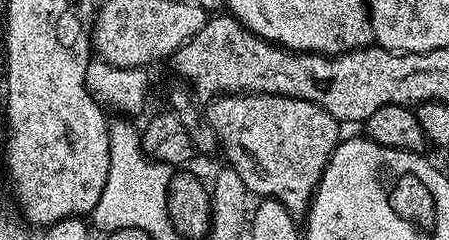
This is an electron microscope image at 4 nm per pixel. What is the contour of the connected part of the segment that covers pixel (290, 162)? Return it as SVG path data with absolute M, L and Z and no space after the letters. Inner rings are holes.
M257 92L255 94L225 94L209 99L206 104L206 113L208 120L219 140L219 147L222 152L228 155L227 163L237 172L238 177L242 178L245 186L248 187L249 193L256 198L275 198L278 202L282 202L282 206L286 206L286 210L291 216L297 218L307 217L308 207L312 204L312 196L316 192L316 188L320 185L322 174L326 170L326 166L330 162L330 158L334 154L334 150L340 145L342 139L342 125L330 114L326 114L326 110L322 110L314 102L306 102L298 98L290 98L289 96L271 96L265 92Z

